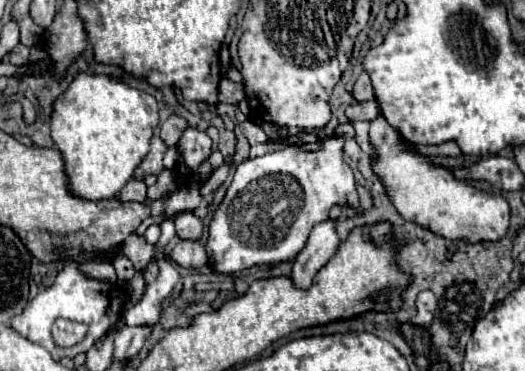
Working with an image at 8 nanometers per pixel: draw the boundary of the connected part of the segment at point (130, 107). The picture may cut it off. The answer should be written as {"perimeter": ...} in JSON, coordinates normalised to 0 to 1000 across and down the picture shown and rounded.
{"perimeter":[[[150,194],[128,232],[128,243],[112,264],[105,264],[97,302],[97,372],[120,415],[124,464],[131,480],[131,512],[143,528],[166,539],[219,534],[227,512],[242,496],[242,485],[253,480],[257,453],[284,410],[284,383],[291,367],[291,345],[299,334],[303,334],[303,296],[299,296],[299,270],[288,253],[250,237],[215,205]]]}

